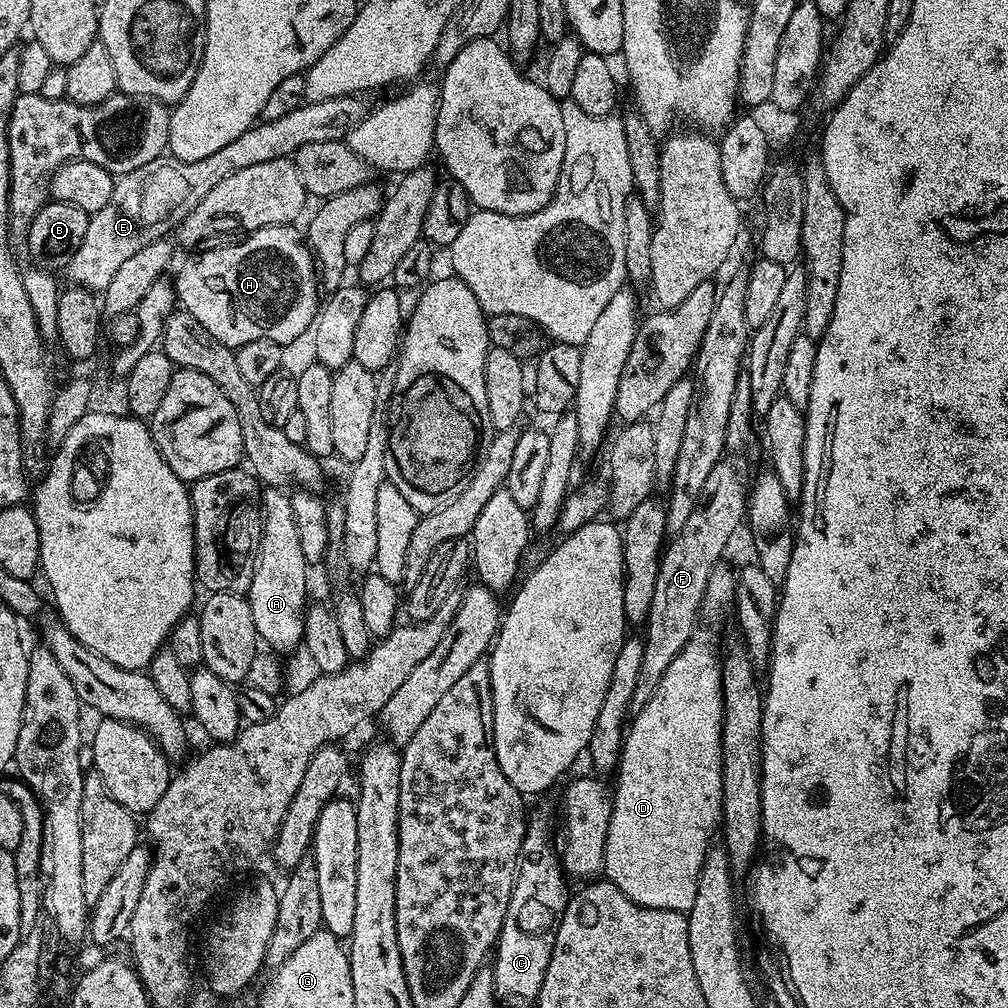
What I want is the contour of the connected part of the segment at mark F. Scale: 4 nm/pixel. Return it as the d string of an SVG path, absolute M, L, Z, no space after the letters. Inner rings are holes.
M722 458L710 470L706 477L706 482L702 485L702 494L698 494L698 503L694 506L694 511L690 513L690 518L686 521L686 526L678 530L667 541L666 547L660 558L658 566L658 582L654 586L654 599L650 601L650 614L642 628L644 641L644 654L642 656L642 666L638 670L638 686L634 686L634 698L630 708L633 713L642 710L646 702L658 690L658 682L662 682L662 674L666 674L666 669L678 654L697 635L696 619L704 608L704 596L708 592L710 574L721 563L720 555L728 548L728 543L732 540L732 535L736 532L736 527L743 525L746 520L746 480L740 473L740 468L736 464L731 464L728 458Z

